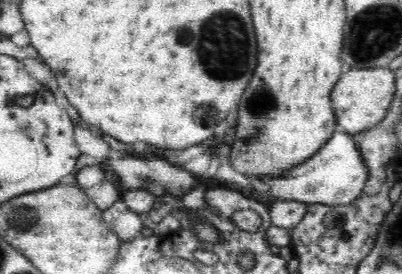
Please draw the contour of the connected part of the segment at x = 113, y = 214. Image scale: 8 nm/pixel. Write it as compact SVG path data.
M124 199L116 200L102 211L102 217L121 242L130 241L141 235L143 223L139 215L125 204Z

